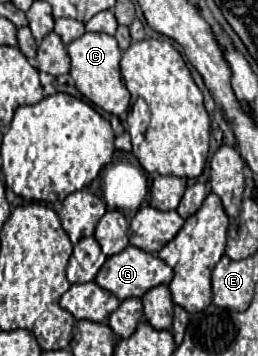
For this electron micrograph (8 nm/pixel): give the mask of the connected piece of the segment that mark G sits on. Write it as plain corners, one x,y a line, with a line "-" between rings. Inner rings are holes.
130,245
122,253
116,253
106,259
106,263
102,265
102,269
96,275
96,283
102,289
114,293
120,301
124,301
130,297
142,297
148,289
152,289
156,285
168,285
172,281
172,277
174,277
174,271
162,259

